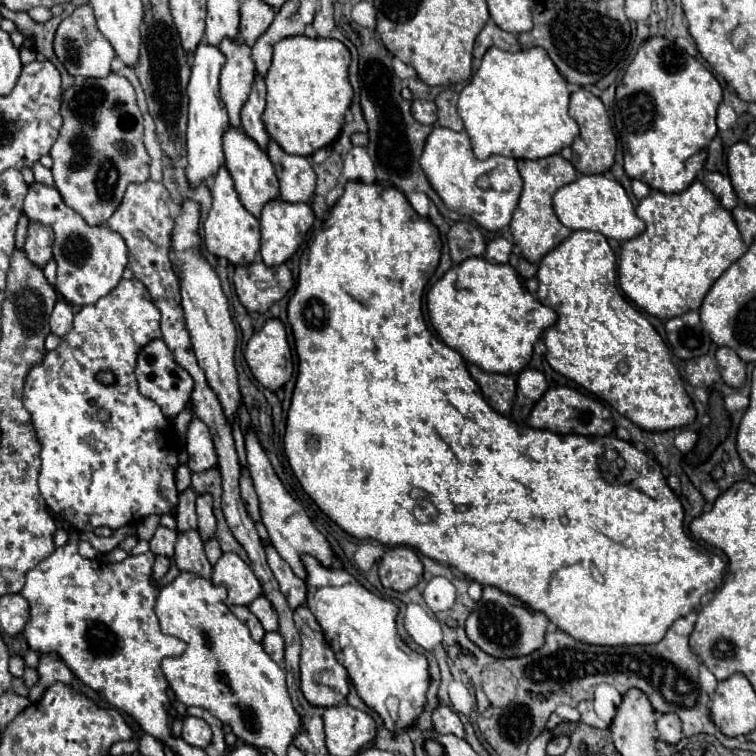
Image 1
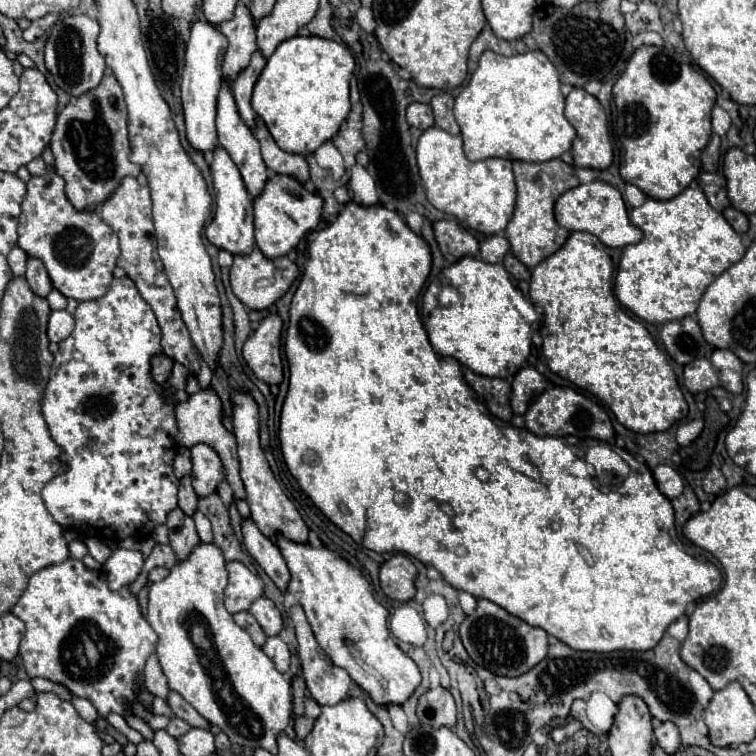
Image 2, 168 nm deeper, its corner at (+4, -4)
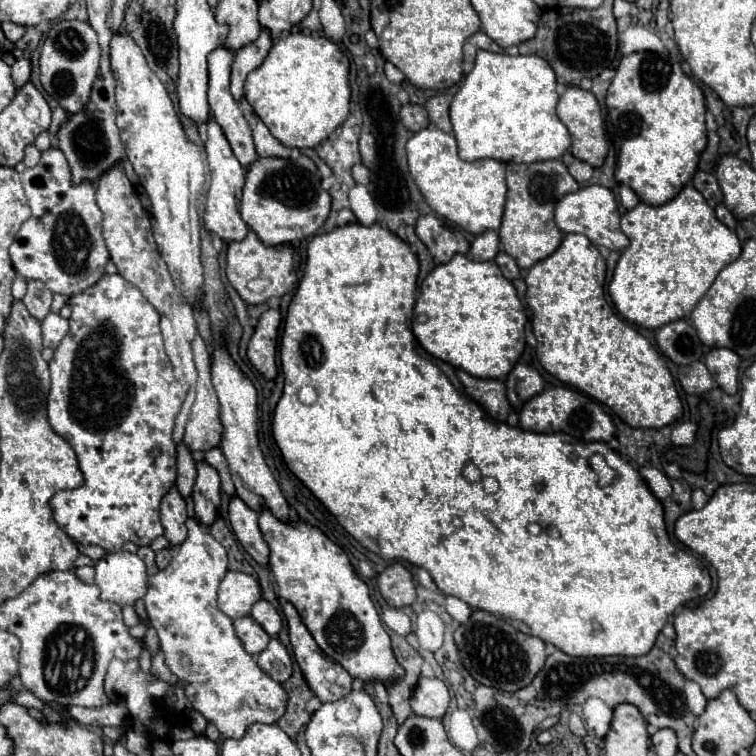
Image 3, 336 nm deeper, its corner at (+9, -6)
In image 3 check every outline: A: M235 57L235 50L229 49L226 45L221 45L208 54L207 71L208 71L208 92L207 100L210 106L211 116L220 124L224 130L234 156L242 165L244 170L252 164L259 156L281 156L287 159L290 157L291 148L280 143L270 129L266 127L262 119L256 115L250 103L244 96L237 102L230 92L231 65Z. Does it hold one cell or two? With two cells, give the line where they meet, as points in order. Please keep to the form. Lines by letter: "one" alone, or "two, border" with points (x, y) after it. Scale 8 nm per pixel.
A: two, border (237, 102), (251, 130), (255, 152), (258, 156)

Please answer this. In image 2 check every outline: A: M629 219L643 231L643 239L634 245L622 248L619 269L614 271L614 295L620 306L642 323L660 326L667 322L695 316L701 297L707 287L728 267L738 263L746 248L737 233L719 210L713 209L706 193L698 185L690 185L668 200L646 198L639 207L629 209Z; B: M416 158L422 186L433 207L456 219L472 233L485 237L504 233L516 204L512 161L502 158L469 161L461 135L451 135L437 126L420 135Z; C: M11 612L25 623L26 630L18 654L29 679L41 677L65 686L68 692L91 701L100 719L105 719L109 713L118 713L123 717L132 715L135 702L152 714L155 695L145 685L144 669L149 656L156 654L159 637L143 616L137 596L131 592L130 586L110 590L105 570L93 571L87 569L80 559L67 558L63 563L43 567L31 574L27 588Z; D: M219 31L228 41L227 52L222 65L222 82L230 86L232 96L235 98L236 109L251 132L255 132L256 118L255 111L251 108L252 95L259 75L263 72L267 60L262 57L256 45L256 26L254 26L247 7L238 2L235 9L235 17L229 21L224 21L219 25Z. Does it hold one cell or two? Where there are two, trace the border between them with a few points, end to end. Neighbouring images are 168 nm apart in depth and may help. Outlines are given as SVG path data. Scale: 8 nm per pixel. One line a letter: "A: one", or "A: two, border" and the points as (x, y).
A: one
B: one
C: one
D: two, border (257, 49), (250, 56), (248, 64), (235, 77), (231, 86)

